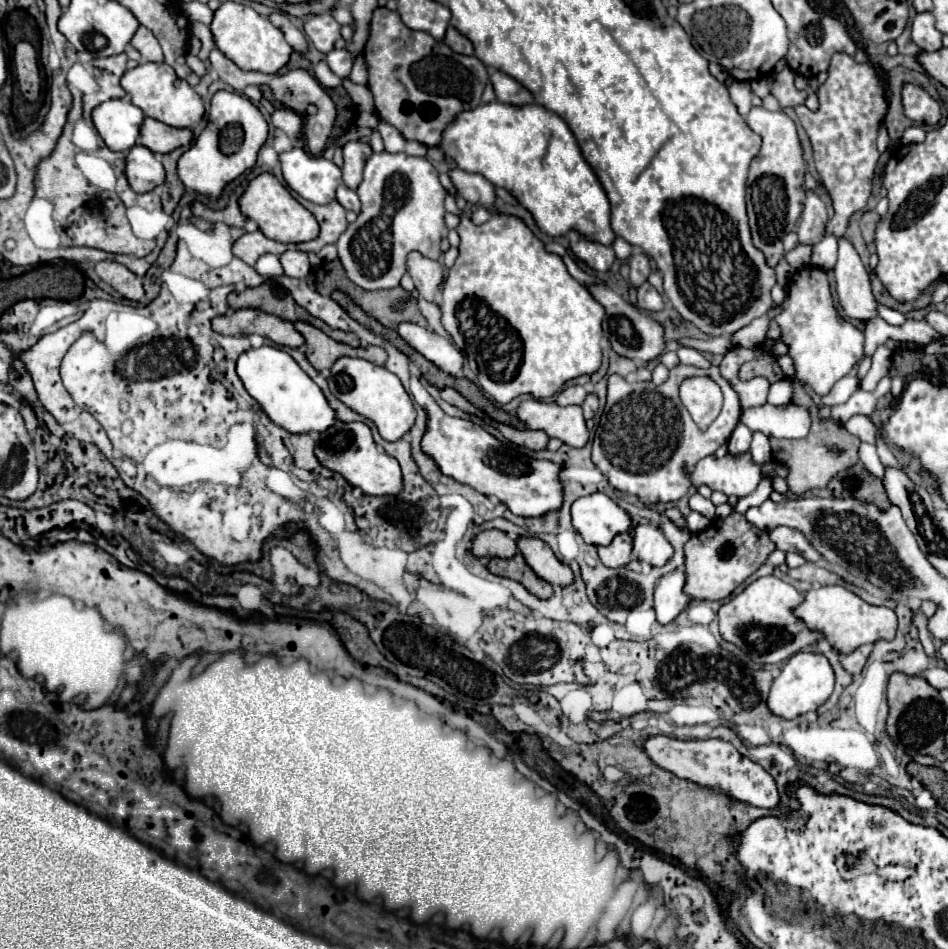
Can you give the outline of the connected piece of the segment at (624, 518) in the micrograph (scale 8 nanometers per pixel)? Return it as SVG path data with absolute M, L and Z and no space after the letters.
M590 494L578 498L572 508L572 526L580 532L586 544L608 546L620 532L632 528L630 516L606 494Z

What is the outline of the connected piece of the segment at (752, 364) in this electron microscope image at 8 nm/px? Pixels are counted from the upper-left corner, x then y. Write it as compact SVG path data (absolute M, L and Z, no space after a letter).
M766 336L766 340L762 342L760 348L756 348L756 358L746 362L742 368L740 368L740 378L742 380L750 380L754 376L764 376L770 384L774 382L780 382L780 380L786 380L784 372L780 372L780 366L776 364L776 356L772 352L772 338Z

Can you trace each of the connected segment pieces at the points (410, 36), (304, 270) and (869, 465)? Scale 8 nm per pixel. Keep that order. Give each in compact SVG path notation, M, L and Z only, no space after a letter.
M388 8L374 10L364 56L370 70L368 88L374 96L376 112L382 120L396 126L406 140L438 146L444 128L448 128L460 112L482 104L480 98L488 74L480 60L452 52L442 40L426 32L406 28L398 12Z
M286 250L280 256L280 262L284 266L284 274L292 278L306 278L310 274L310 262L308 254L300 250Z
M862 442L859 446L858 455L862 466L864 466L870 474L876 476L882 476L882 474L884 474L884 470L882 470L884 466L882 466L882 462L880 462L880 458L878 458L878 452L876 452L876 446L874 446L874 444Z

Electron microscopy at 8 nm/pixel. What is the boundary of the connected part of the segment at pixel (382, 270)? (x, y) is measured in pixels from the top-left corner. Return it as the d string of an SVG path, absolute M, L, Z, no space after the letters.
M404 152L372 154L366 162L366 178L356 194L362 204L360 214L336 242L338 258L356 286L364 290L396 288L410 252L420 252L430 260L440 258L440 242L448 236L444 222L446 190L440 184L438 170L426 158Z

